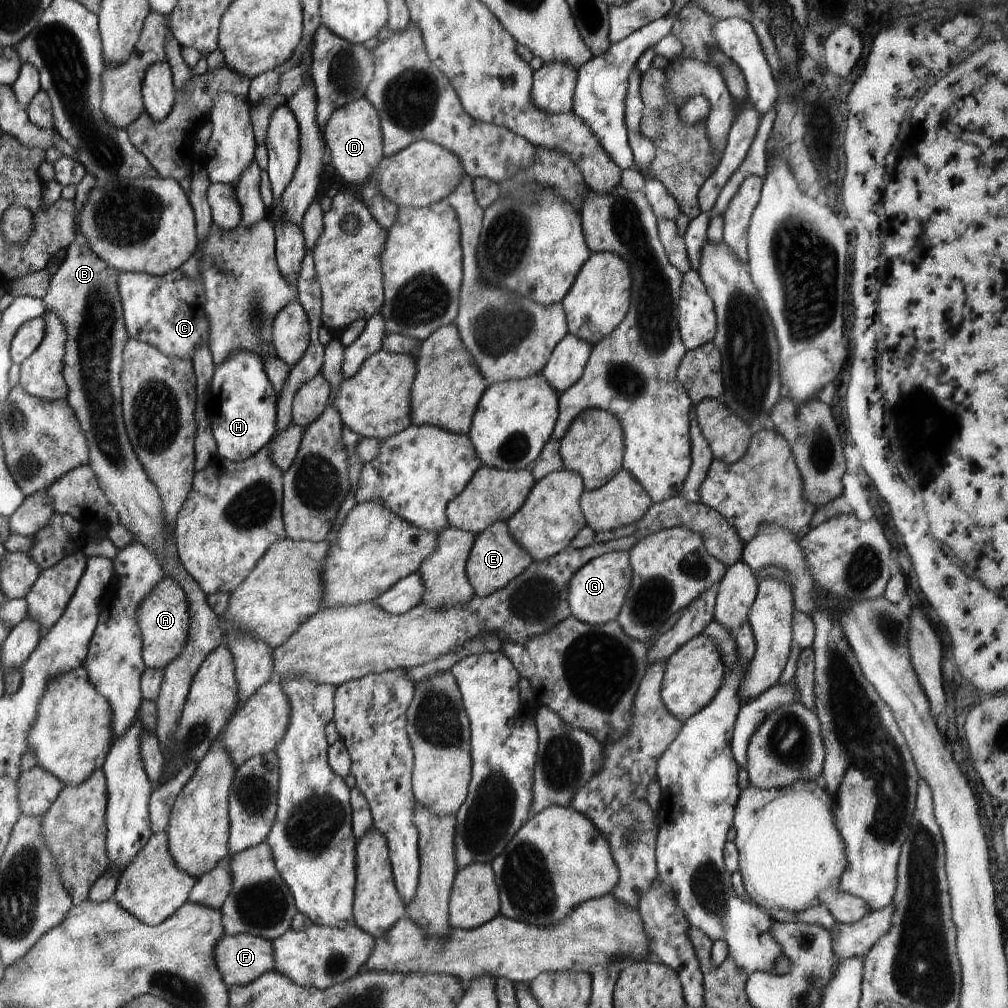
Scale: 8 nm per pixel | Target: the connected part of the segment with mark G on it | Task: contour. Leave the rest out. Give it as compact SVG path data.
M610 551L587 562L569 580L571 616L591 625L616 621L633 577L628 551Z

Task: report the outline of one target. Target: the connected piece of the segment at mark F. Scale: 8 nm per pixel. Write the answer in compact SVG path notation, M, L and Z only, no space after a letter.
M224 933L213 955L228 987L250 984L275 965L271 941L256 935Z

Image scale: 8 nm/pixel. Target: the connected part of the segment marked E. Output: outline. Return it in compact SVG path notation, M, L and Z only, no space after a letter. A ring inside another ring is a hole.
M498 521L476 536L466 561L466 578L472 585L476 596L486 598L522 574L532 564L532 561L533 558L528 551L510 534L507 522Z

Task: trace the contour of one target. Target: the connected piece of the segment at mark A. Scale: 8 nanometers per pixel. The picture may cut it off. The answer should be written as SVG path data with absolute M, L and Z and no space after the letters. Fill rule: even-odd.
M164 576L140 604L137 621L142 635L144 664L151 669L165 669L183 653L187 645L191 610L186 592L176 579Z

